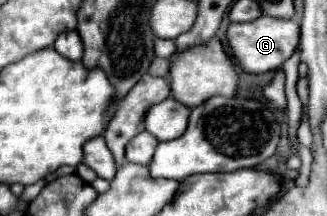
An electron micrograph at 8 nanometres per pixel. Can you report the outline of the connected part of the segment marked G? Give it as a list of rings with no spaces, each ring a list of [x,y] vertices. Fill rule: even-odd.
[[[261,16],[253,22],[231,24],[227,30],[227,40],[231,46],[231,54],[241,66],[241,70],[251,74],[263,74],[281,68],[283,62],[293,56],[293,52],[299,46],[299,22],[295,18],[281,20],[281,18]]]

